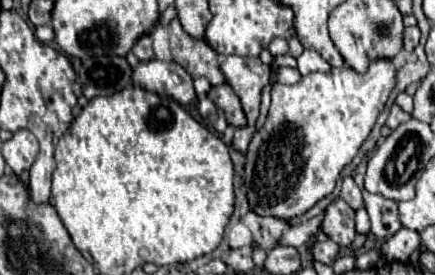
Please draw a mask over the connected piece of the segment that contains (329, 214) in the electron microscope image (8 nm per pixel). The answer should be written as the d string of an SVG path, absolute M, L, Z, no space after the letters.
M336 198L324 210L324 218L322 218L320 230L328 238L338 242L340 246L348 246L354 240L354 236L356 236L356 230L354 230L354 210L342 198Z

